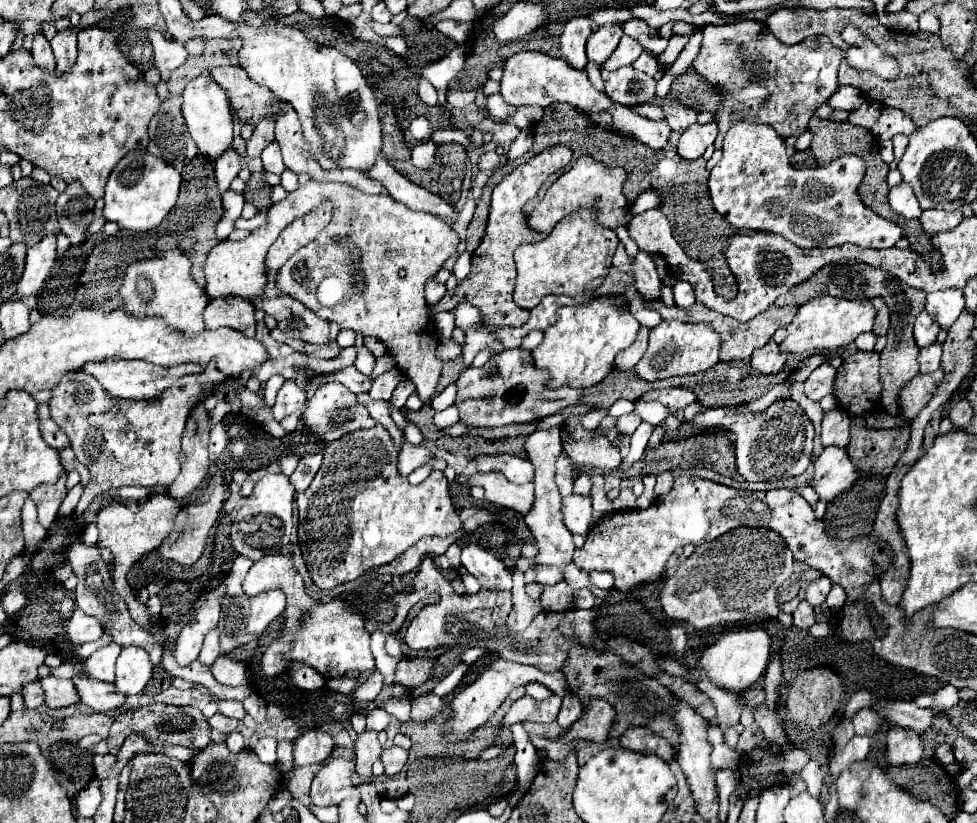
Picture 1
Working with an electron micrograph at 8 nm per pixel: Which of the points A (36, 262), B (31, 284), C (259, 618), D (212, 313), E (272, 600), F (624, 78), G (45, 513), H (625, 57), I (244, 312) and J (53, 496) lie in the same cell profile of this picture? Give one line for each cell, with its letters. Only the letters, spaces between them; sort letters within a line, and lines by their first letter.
A B
C E
D I
F
G J
H

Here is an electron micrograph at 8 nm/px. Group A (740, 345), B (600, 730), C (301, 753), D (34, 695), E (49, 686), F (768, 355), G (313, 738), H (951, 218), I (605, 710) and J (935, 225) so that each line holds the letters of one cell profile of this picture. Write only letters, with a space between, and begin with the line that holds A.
A
B I
C G
D
E
F
H J

